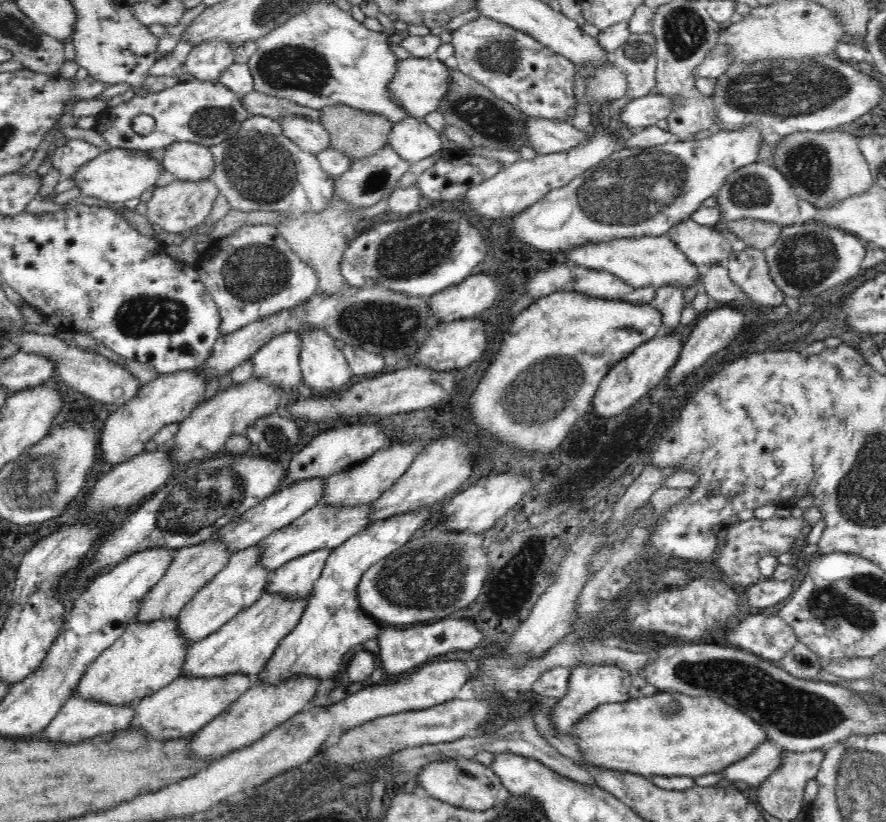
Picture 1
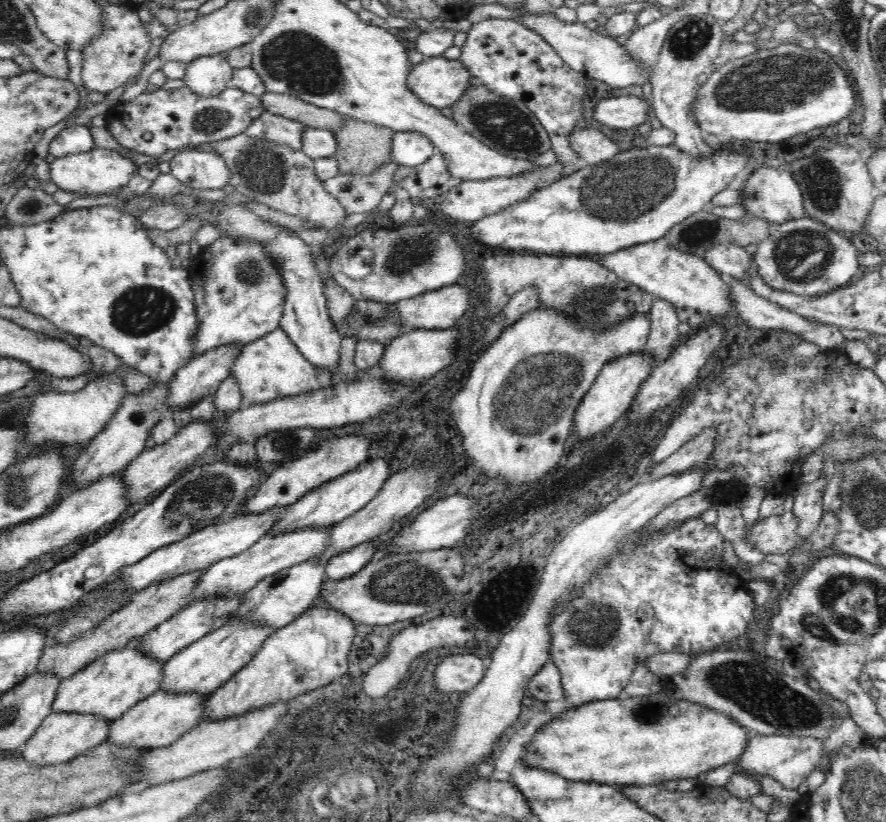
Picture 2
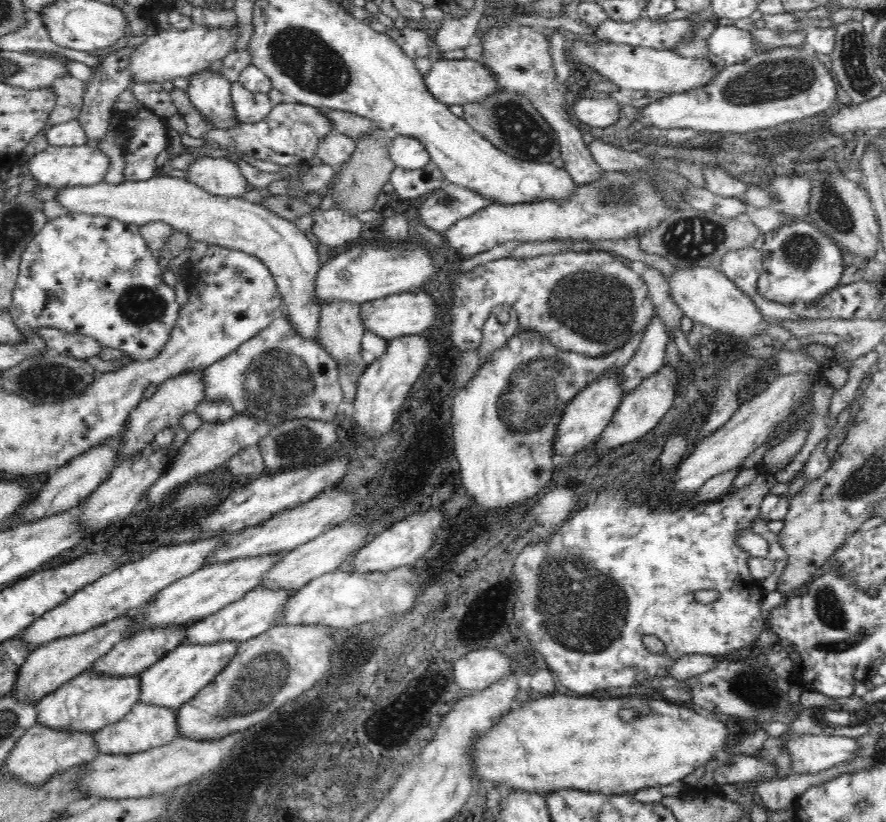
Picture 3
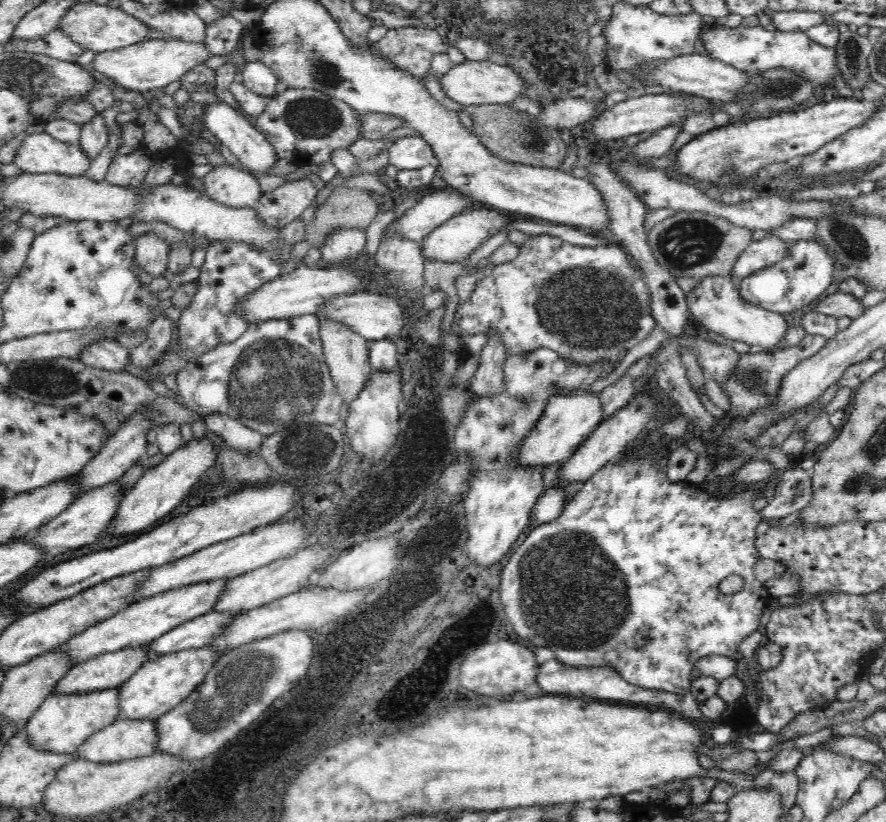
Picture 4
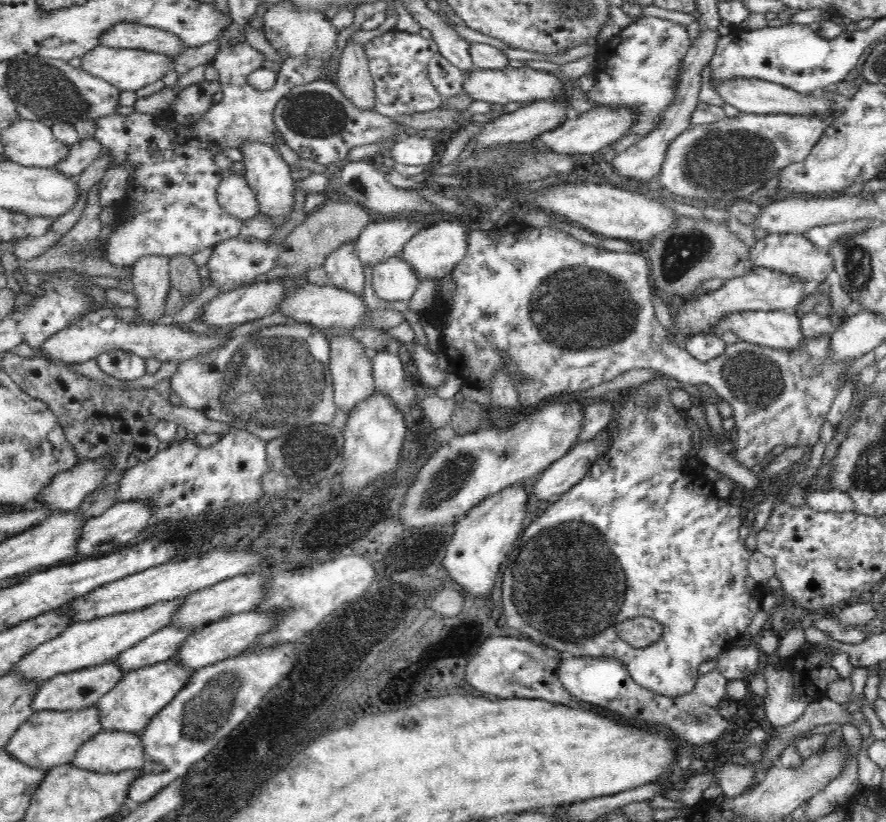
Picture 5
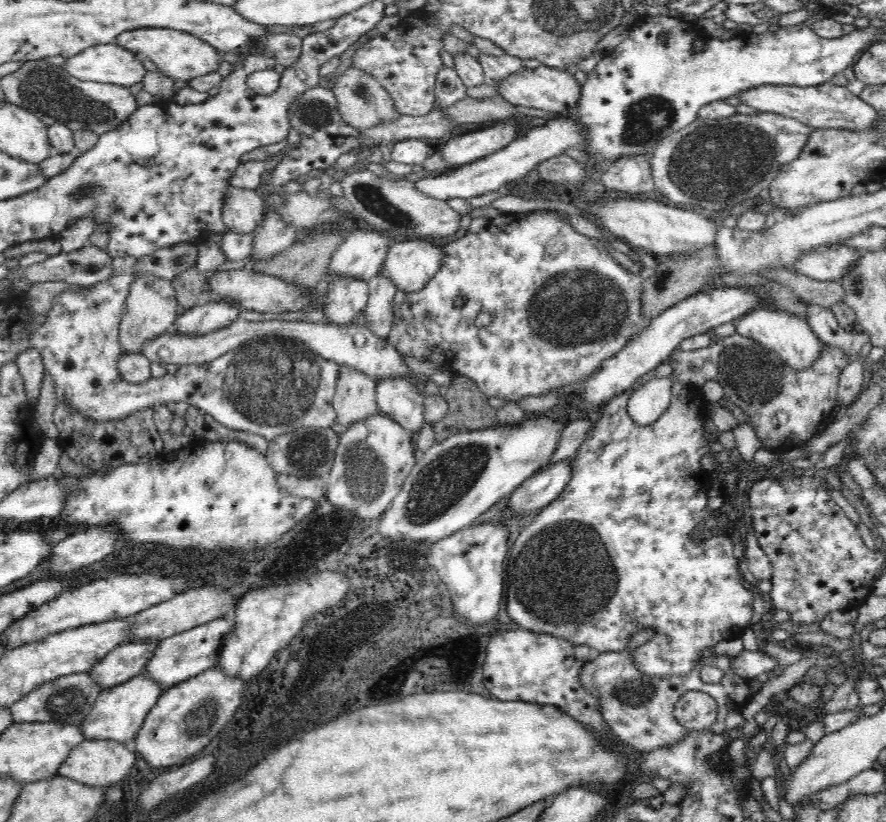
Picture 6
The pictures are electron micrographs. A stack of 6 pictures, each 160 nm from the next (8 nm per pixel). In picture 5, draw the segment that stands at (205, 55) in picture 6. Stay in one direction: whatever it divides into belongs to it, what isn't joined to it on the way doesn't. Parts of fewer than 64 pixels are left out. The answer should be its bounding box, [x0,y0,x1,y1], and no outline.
[99,23,186,62]

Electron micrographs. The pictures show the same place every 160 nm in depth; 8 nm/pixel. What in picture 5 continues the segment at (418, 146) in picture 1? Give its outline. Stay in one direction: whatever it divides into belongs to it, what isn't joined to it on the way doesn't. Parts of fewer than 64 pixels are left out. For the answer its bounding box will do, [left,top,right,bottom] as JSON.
[389,132,434,168]

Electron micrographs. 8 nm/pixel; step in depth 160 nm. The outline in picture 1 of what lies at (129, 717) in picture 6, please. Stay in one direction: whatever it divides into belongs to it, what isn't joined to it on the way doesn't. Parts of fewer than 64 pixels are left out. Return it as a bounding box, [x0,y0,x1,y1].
[182,592,308,681]

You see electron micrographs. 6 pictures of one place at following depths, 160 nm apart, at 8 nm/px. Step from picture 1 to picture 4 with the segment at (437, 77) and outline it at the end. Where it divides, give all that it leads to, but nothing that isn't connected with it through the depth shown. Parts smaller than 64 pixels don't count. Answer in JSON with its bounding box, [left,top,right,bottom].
[439,60,525,108]

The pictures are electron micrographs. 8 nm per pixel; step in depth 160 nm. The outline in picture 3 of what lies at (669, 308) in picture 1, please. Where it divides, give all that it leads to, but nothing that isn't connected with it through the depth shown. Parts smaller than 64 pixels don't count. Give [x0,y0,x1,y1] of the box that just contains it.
[620,312,668,395]

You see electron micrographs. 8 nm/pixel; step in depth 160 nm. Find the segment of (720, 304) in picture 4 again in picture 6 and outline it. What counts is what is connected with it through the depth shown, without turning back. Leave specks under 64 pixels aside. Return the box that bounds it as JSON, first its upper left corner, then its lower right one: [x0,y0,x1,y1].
[734,308,825,370]

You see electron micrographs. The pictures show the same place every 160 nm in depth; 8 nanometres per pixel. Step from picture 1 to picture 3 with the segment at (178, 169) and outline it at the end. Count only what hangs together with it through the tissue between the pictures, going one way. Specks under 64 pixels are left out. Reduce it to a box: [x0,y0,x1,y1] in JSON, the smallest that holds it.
[185,157,249,197]

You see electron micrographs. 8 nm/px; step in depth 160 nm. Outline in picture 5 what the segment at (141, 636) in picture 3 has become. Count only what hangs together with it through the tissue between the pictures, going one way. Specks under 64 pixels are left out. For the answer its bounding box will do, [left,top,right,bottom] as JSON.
[30,659,123,713]

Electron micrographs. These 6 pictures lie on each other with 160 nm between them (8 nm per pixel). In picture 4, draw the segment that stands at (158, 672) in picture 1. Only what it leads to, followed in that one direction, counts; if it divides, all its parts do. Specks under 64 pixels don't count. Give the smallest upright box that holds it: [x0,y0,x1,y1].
[25,687,120,755]

